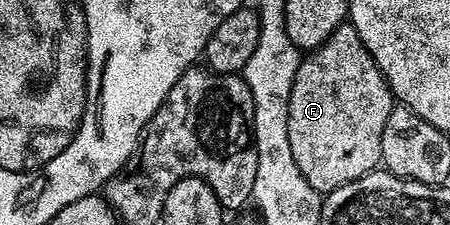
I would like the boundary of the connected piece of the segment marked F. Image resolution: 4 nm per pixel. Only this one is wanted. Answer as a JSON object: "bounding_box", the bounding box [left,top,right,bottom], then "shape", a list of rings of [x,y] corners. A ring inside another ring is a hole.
{"bounding_box":[289,23,396,195],"shape":[[[349,23],[339,25],[337,31],[333,31],[333,35],[325,39],[325,43],[310,50],[299,62],[299,70],[293,79],[293,91],[289,95],[289,147],[293,150],[293,163],[301,167],[301,175],[309,179],[309,187],[313,187],[321,195],[326,195],[337,187],[345,187],[345,183],[353,183],[353,179],[363,177],[376,168],[381,161],[381,131],[385,131],[385,119],[389,119],[389,111],[394,109],[396,104],[395,98],[391,95],[391,88],[387,86],[387,81],[377,67],[373,55],[369,55],[365,43],[361,43],[361,35],[357,35],[357,31]]]}

